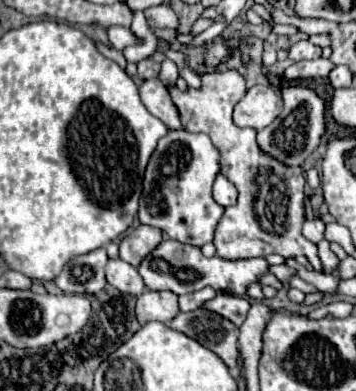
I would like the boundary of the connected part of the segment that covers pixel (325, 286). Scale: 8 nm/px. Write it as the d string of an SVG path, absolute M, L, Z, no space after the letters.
M287 259L287 265L293 267L293 269L297 269L299 277L305 279L307 283L315 285L319 291L329 293L329 295L337 295L337 281L339 281L339 279L335 279L333 275L321 275L321 273L317 273L317 271L307 271L307 269L305 269L303 265L299 265L295 259Z

